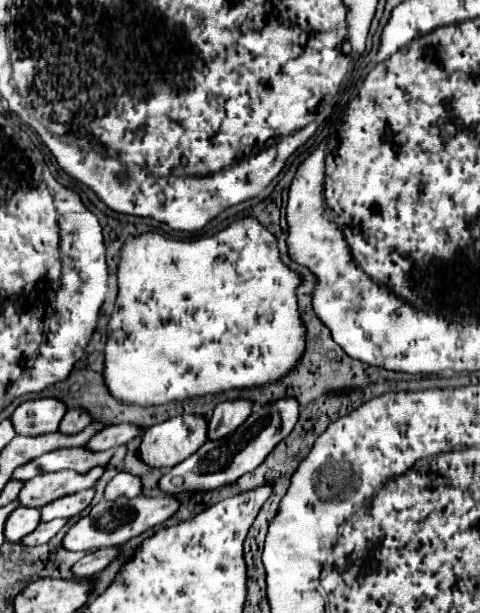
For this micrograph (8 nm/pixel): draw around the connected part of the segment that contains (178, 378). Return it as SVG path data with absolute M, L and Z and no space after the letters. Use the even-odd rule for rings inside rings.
M240 219L232 223L228 229L216 233L214 237L198 239L198 241L176 241L164 239L158 233L144 233L140 237L128 239L120 265L118 265L118 301L108 323L108 343L106 343L106 365L104 379L110 393L130 405L162 405L174 399L188 399L198 395L210 395L218 391L226 391L230 387L254 387L268 385L284 377L300 359L304 351L304 325L300 321L298 303L296 303L296 287L300 285L298 273L288 269L278 257L278 241L272 233L268 233L256 219Z

